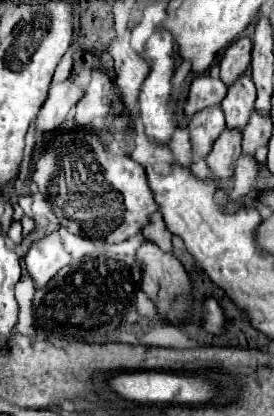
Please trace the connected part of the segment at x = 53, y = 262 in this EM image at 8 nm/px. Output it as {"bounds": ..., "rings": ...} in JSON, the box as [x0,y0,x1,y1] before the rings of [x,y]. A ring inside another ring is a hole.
{"bounds":[24,234,70,288],"rings":[[[48,234],[36,240],[24,260],[36,288],[44,288],[44,284],[48,284],[48,280],[52,280],[52,276],[56,276],[60,268],[70,264],[70,256],[62,248],[62,242],[56,234]]]}

